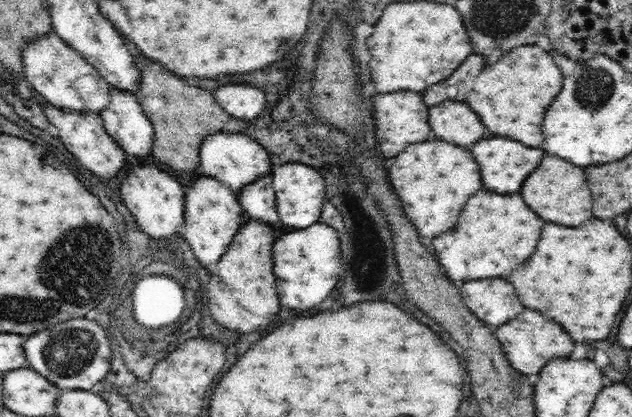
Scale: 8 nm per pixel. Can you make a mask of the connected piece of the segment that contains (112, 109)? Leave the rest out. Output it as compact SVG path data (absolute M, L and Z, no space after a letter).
M112 87L109 106L101 113L105 130L125 151L127 159L142 161L151 154L154 126L132 92Z

